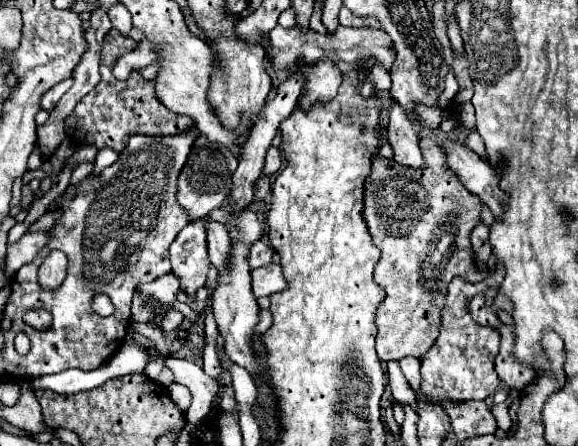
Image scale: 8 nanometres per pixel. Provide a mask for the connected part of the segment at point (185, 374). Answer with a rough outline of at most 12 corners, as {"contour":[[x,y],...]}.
{"contour":[[165,357],[175,383],[191,391],[185,417],[215,417],[217,381],[193,361]]}

